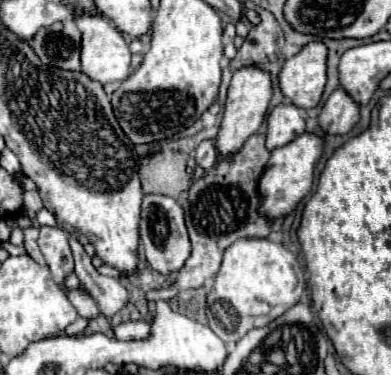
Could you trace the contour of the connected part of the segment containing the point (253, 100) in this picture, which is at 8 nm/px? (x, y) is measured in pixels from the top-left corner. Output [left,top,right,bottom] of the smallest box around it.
[214,66,272,156]

